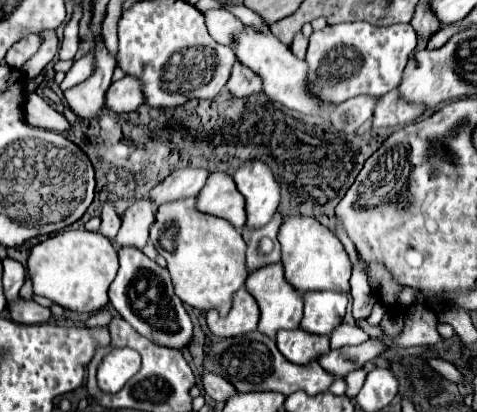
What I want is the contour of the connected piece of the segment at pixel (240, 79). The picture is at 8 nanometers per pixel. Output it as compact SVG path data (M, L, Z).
M235 64L231 78L227 82L227 90L235 96L235 98L247 98L251 94L261 92L261 78L257 74L253 74L247 66L243 64Z

